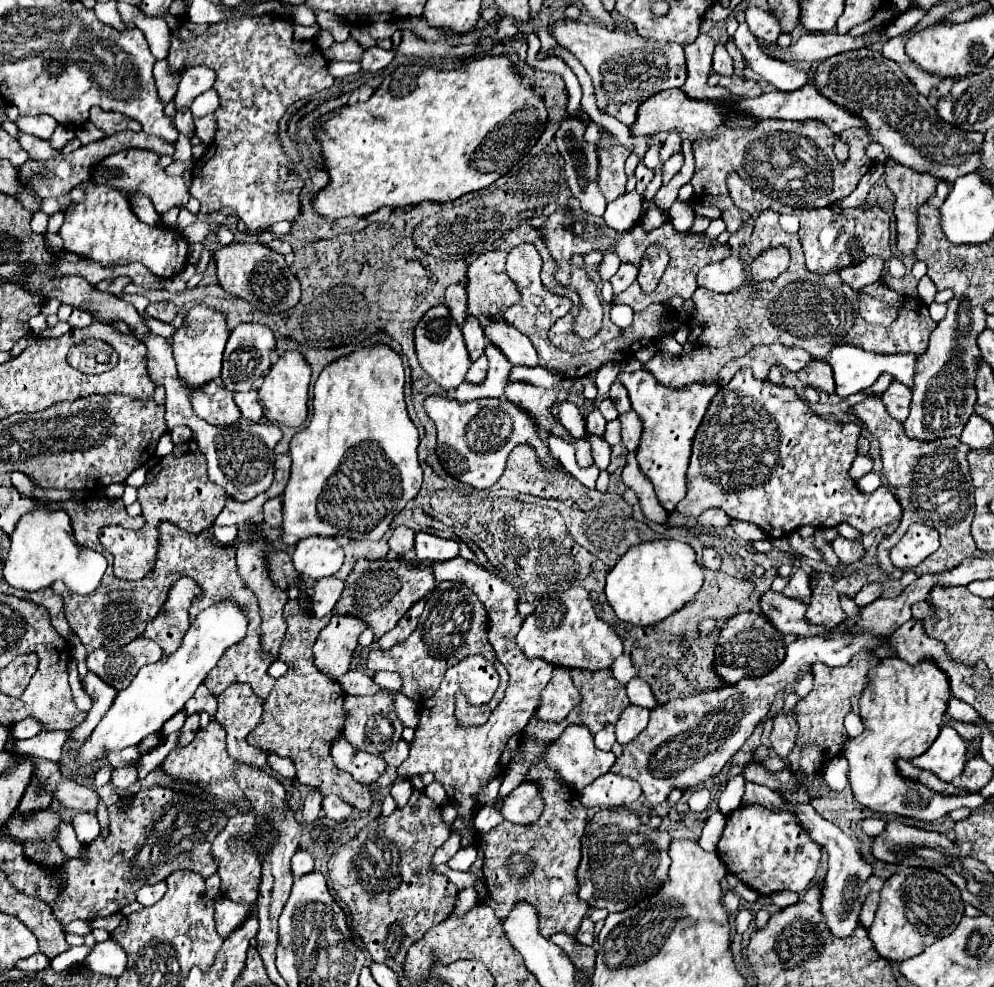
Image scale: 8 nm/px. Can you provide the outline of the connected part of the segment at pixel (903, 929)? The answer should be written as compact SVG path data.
M909 867L905 873L895 873L881 889L881 903L869 937L877 953L889 961L903 961L919 955L937 939L953 933L963 917L963 901L959 889L941 873L927 867Z

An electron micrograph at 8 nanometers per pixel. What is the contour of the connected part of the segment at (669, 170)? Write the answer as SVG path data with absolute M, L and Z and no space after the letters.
M675 153L673 157L669 157L669 159L663 163L663 171L661 171L663 183L667 183L667 181L681 169L681 165L683 165L683 155L681 155L681 153Z

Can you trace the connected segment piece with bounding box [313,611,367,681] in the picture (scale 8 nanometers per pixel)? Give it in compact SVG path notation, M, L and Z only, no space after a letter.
M335 611L313 645L315 667L335 681L345 675L357 649L357 637L365 627L359 617Z

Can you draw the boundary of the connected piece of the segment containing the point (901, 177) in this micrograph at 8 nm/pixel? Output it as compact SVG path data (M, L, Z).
M897 165L885 173L885 183L897 197L895 219L897 219L897 251L901 255L915 255L919 233L917 213L925 205L937 187L937 179L929 173L917 173L909 167Z

